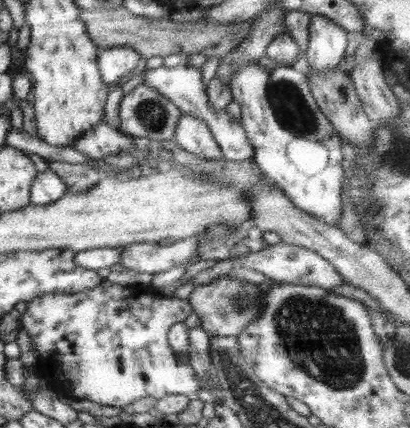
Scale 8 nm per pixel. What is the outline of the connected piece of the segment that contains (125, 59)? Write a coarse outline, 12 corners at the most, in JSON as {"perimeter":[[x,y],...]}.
{"perimeter":[[131,46],[100,49],[101,80],[118,83],[141,63]]}

